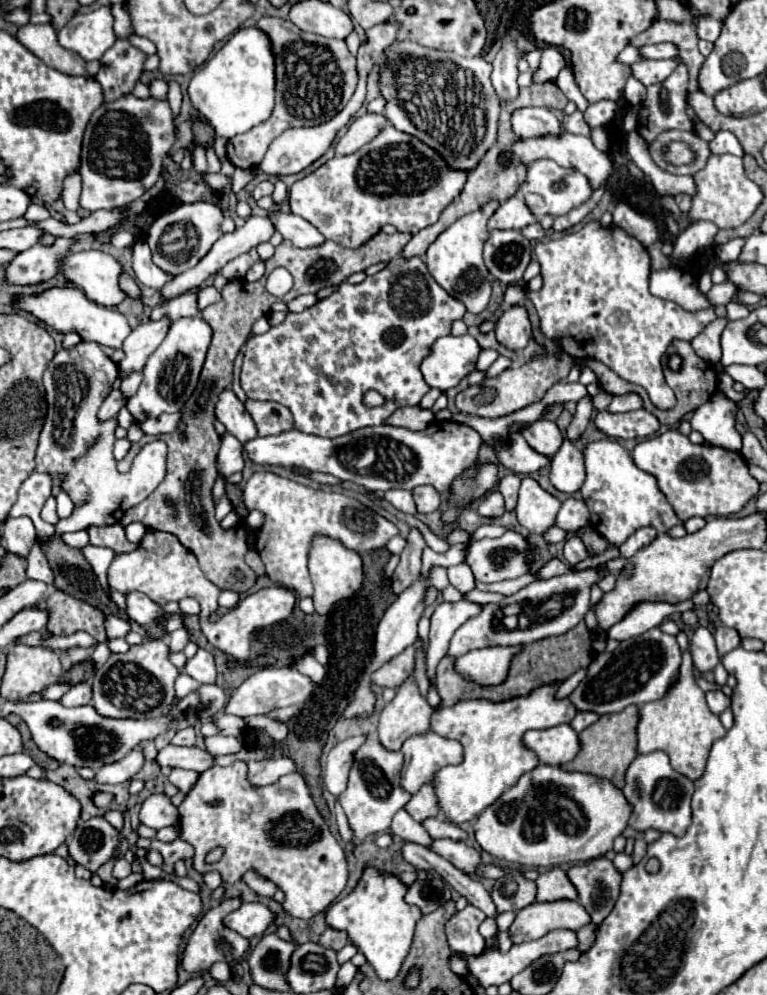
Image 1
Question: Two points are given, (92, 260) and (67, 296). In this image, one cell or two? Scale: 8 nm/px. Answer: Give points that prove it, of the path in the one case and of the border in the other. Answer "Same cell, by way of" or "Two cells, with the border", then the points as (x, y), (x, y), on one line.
Two cells, with the border (66, 284), (74, 285), (74, 287), (81, 289), (90, 301), (104, 307), (114, 308)

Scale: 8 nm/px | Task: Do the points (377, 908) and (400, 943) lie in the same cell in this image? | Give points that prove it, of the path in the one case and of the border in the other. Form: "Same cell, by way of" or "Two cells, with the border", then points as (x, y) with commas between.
Same cell, by way of (390, 926)

